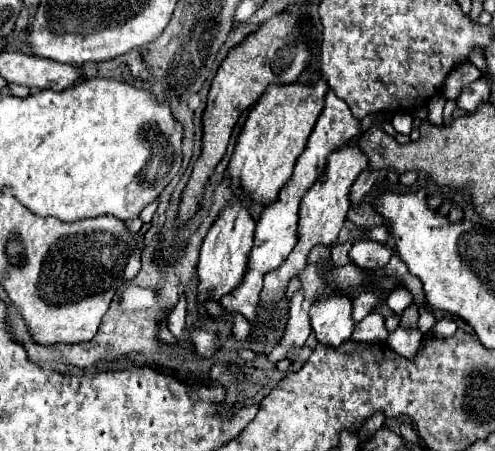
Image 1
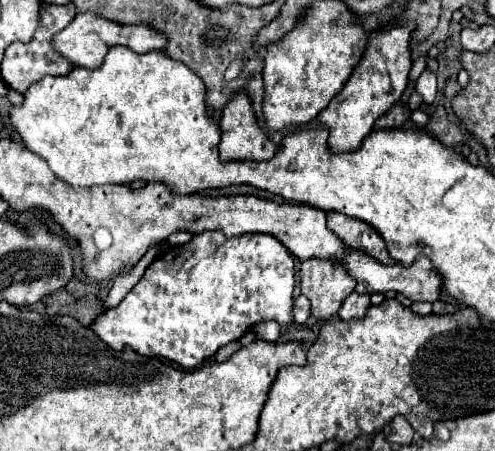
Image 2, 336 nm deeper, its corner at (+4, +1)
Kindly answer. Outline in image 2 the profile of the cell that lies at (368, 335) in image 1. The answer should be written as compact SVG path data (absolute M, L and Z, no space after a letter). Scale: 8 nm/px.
M351 293L345 303L339 309L339 317L343 321L351 321L351 319L361 319L365 315L365 311L369 309L369 295L359 295L359 293Z

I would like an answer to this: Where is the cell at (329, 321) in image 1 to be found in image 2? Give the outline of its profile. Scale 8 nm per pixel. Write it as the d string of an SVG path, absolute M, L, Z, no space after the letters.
M203 231L203 235L193 235L189 243L173 247L157 257L125 299L117 307L103 311L91 323L91 329L115 351L131 347L139 355L165 357L183 369L193 369L213 357L223 345L241 339L261 321L273 319L279 325L289 325L295 287L293 273L289 251L273 235L251 233L225 237L221 231Z

